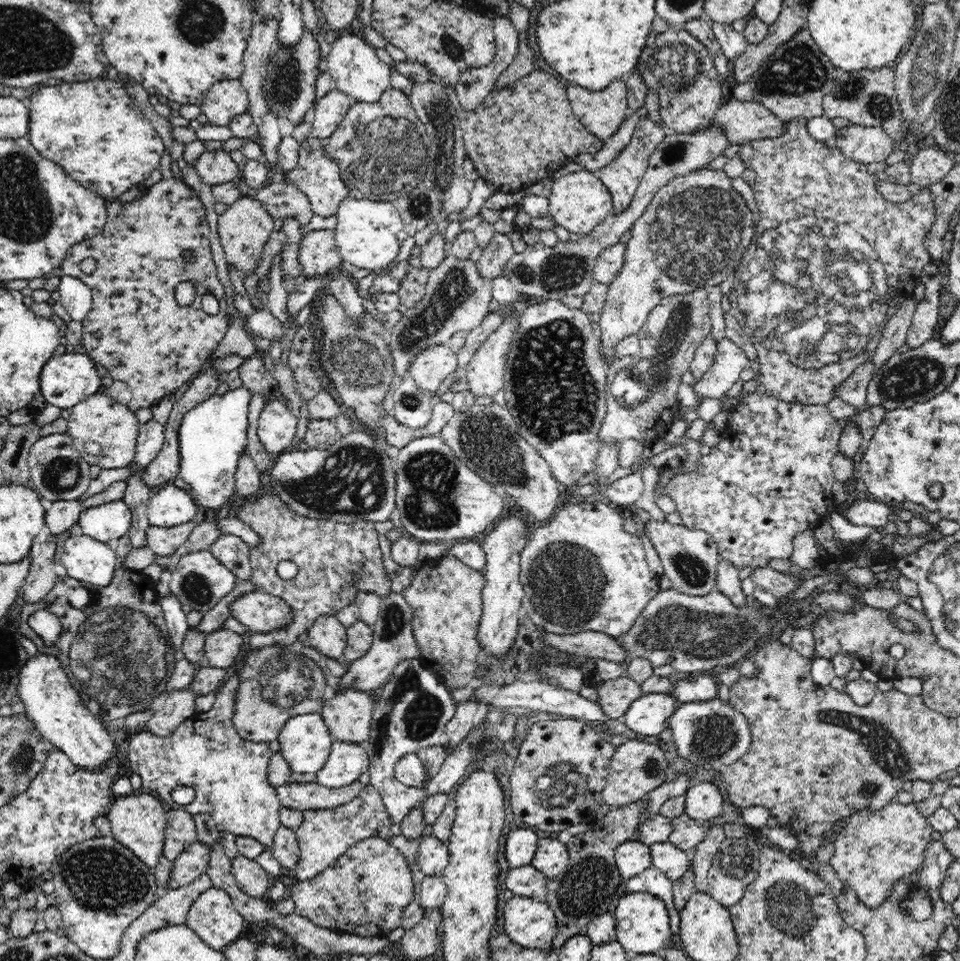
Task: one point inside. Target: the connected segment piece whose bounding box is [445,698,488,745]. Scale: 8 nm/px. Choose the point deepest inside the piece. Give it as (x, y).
(467, 714)

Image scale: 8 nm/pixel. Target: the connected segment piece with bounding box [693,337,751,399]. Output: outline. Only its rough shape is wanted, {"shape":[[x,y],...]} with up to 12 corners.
{"shape":[[725,337],[696,396],[724,398],[751,360]]}

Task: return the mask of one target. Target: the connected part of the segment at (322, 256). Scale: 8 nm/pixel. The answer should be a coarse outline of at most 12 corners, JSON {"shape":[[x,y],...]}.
{"shape":[[309,232],[297,259],[305,277],[330,274],[342,262],[335,232]]}

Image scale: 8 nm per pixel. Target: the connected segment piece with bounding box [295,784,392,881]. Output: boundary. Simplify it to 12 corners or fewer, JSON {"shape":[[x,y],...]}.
{"shape":[[370,784],[335,809],[306,810],[295,830],[298,880],[357,842],[388,837],[390,813]]}

